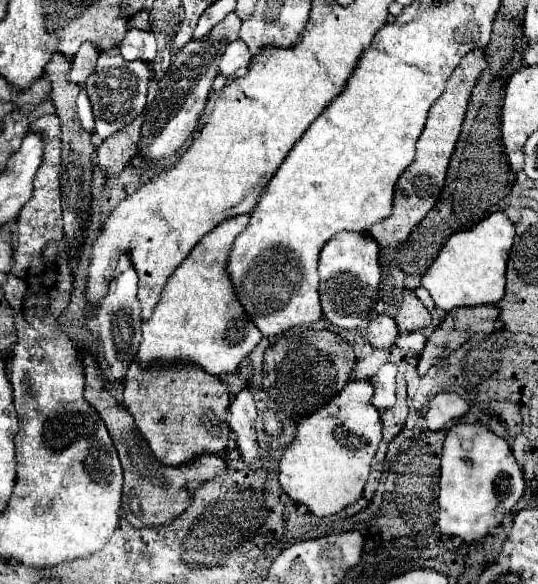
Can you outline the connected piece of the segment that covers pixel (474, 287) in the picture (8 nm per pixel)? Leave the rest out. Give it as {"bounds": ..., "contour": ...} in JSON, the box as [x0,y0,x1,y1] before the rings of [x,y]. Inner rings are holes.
{"bounds":[422,211,516,311],"contour":[[[502,211],[490,213],[468,231],[454,233],[422,277],[422,287],[430,291],[436,307],[452,311],[456,307],[496,305],[504,297],[506,263],[514,235],[516,227]]]}

